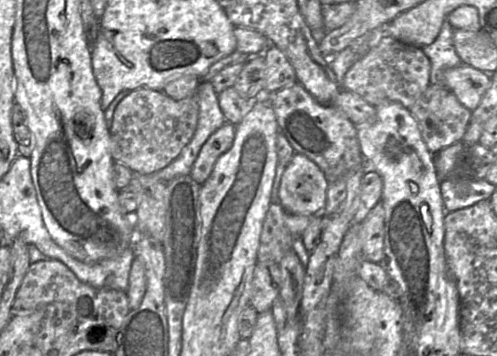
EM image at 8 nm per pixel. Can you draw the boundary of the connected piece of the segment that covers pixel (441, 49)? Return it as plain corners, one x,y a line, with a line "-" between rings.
445,19
436,40
422,47
431,64
431,82
441,83
443,72
448,68
463,64
453,42
454,28

